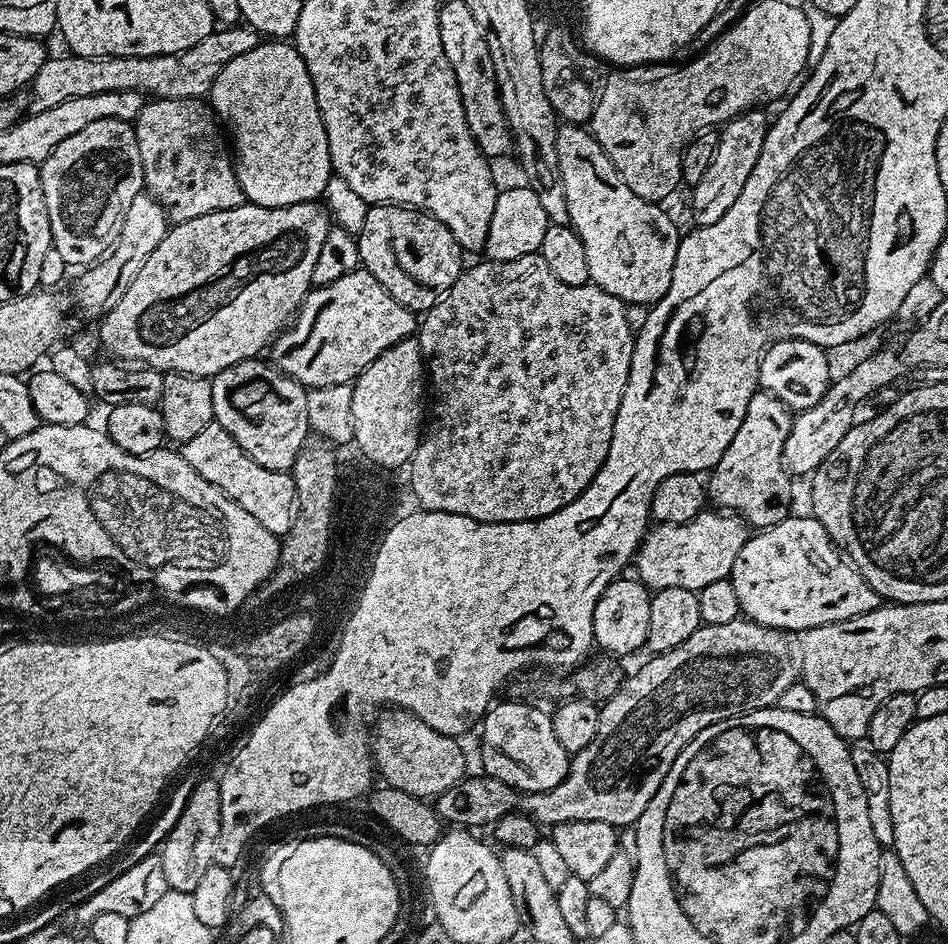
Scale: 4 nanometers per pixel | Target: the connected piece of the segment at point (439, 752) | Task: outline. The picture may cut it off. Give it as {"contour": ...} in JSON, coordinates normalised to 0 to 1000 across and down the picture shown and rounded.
{"contour":[[[402,753],[395,764],[390,783],[396,817],[405,821],[404,829],[408,834],[428,837],[428,841],[444,845],[462,844],[488,826],[495,817],[486,785],[458,773],[458,769],[449,769],[449,765],[436,754]]]}

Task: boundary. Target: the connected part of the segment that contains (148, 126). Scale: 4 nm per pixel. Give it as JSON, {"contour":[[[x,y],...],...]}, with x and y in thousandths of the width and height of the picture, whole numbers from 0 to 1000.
{"contour":[[[159,105],[153,109],[148,124],[141,129],[141,135],[146,146],[146,159],[150,163],[152,197],[155,207],[160,208],[171,217],[177,227],[178,234],[191,237],[200,231],[213,231],[213,227],[243,222],[258,215],[257,202],[249,188],[246,162],[243,160],[237,145],[235,148],[231,144],[233,132],[230,130],[228,120],[214,105]]]}

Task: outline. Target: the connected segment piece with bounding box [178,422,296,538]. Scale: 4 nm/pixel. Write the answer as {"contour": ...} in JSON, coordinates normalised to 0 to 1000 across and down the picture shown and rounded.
{"contour":[[[227,447],[212,456],[208,463],[200,464],[200,468],[189,471],[188,478],[208,502],[213,502],[213,506],[222,511],[222,515],[230,515],[230,519],[251,532],[264,549],[276,553],[285,566],[293,570],[303,567],[312,547],[311,506],[307,499],[290,500],[281,498],[281,494],[272,494],[272,489],[261,483],[255,472],[251,472],[251,468],[247,468],[247,464]]]}

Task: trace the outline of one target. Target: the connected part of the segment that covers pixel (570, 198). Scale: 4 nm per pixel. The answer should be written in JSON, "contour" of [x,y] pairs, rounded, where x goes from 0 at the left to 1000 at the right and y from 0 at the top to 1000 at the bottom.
{"contour":[[[615,131],[590,132],[589,180],[597,201],[599,236],[614,252],[614,261],[618,261],[621,298],[639,307],[639,311],[648,311],[659,323],[694,321],[707,307],[718,243],[713,243],[695,215],[669,206],[660,197],[648,172],[643,172],[629,145]]]}

